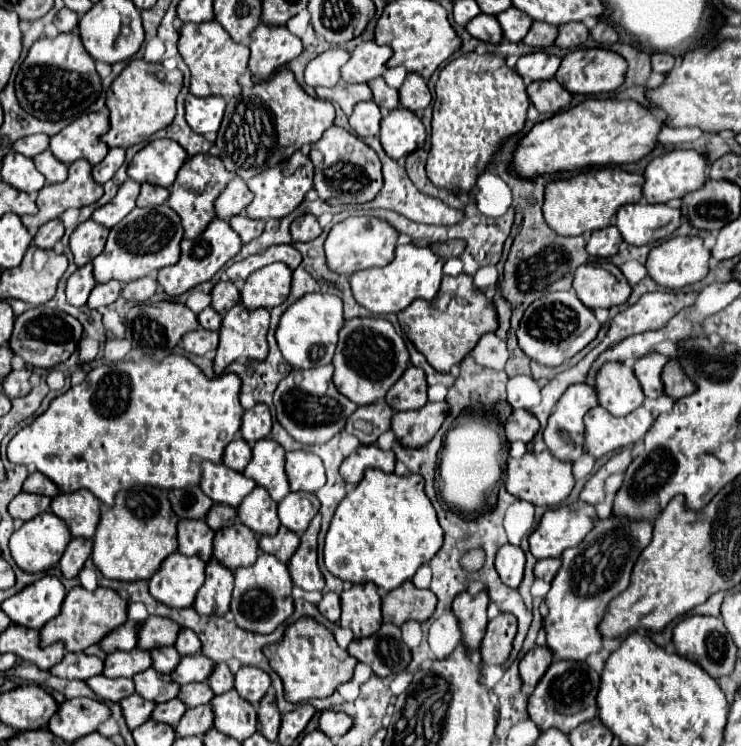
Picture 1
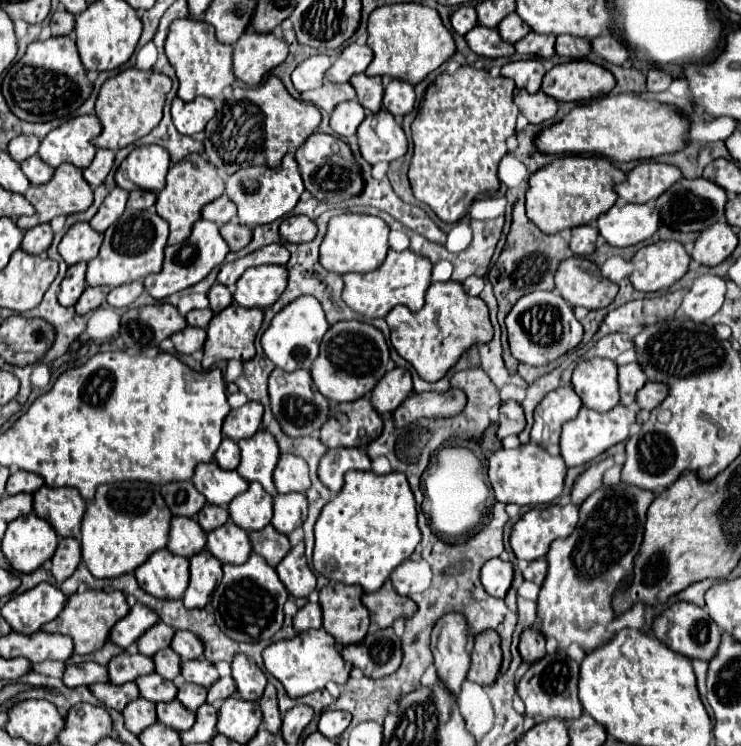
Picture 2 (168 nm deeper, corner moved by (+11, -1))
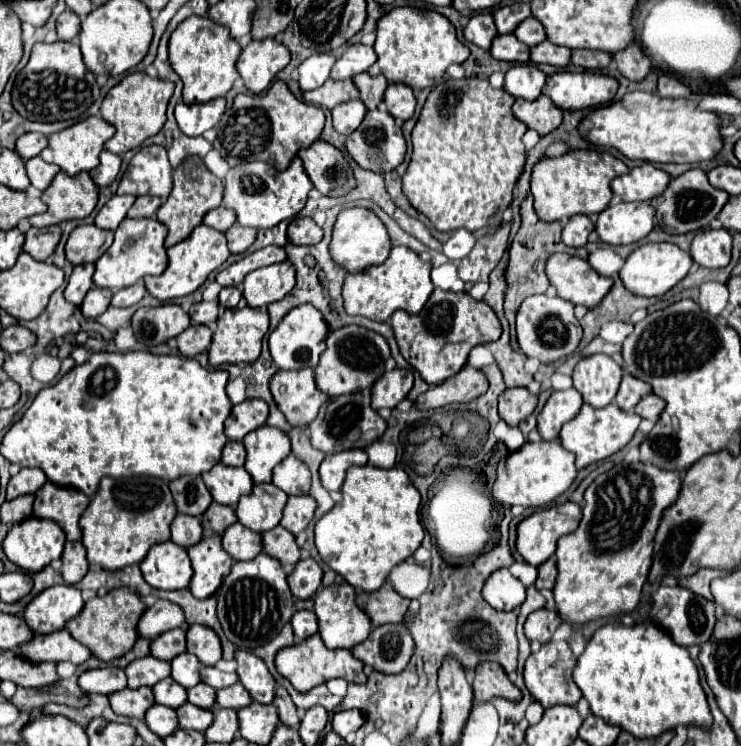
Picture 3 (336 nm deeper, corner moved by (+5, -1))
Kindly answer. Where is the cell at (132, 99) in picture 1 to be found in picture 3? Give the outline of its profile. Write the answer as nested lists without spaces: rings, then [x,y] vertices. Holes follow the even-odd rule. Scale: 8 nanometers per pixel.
[[[130,73],[118,85],[114,85],[102,101],[102,117],[116,127],[116,135],[106,141],[106,149],[124,155],[130,149],[142,145],[144,139],[158,133],[166,123],[166,107],[174,93],[174,83],[164,79],[152,79],[146,73]]]

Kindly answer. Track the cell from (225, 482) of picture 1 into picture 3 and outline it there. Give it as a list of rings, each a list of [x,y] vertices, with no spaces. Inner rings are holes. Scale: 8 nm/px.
[[[224,463],[214,465],[202,477],[214,501],[230,507],[236,507],[238,499],[242,495],[248,495],[254,487],[250,473],[244,467],[226,467]]]

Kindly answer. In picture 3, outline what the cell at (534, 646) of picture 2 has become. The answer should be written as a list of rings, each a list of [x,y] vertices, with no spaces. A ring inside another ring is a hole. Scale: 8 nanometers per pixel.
[[[542,607],[542,609],[528,615],[528,619],[524,623],[524,633],[530,641],[548,643],[560,623],[562,623],[562,619],[554,609]]]

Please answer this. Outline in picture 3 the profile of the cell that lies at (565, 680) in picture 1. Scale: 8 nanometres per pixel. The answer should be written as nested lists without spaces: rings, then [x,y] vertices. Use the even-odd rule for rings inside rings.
[[[548,641],[540,645],[538,651],[534,651],[524,665],[524,683],[532,697],[542,703],[542,707],[554,707],[554,705],[576,705],[582,697],[578,691],[578,685],[572,681],[572,671],[576,667],[576,657],[572,655],[566,641]]]

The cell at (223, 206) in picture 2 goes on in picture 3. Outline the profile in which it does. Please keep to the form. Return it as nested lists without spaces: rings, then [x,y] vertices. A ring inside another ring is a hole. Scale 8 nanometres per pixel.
[[[216,207],[216,209],[212,209],[212,211],[208,211],[204,215],[204,225],[212,227],[216,231],[222,231],[222,233],[228,231],[234,223],[236,223],[234,213],[230,209],[226,209],[226,207]]]

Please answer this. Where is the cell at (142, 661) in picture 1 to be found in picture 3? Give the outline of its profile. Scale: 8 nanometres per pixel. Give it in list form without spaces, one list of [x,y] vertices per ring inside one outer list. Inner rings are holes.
[[[154,657],[136,659],[134,663],[130,663],[130,667],[126,667],[126,675],[130,689],[138,689],[144,685],[154,687],[158,681],[170,677],[170,663]]]

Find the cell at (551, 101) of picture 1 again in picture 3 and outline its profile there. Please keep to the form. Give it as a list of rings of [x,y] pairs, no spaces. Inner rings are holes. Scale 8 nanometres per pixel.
[[[540,95],[536,101],[516,99],[512,111],[516,119],[526,123],[528,129],[538,131],[540,135],[548,135],[562,123],[562,111],[554,107],[554,103],[546,99],[546,95]]]

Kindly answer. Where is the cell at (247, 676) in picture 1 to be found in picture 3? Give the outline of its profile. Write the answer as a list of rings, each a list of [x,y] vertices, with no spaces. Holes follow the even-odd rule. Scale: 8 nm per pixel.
[[[236,651],[236,661],[240,683],[248,689],[252,699],[258,703],[272,703],[276,695],[276,681],[270,675],[266,663],[248,651]]]

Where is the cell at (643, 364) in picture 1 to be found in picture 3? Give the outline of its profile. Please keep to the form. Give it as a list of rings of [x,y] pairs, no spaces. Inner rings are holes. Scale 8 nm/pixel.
[[[624,373],[622,383],[620,383],[620,389],[618,389],[618,393],[616,393],[616,405],[618,405],[622,411],[632,411],[632,409],[636,407],[636,403],[638,403],[644,395],[648,395],[648,393],[652,393],[648,383],[640,381],[640,379],[636,379],[636,377],[628,375],[628,373]]]

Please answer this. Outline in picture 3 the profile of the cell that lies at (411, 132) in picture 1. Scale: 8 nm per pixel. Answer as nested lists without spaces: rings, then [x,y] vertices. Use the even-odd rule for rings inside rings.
[[[378,109],[368,111],[364,115],[362,125],[346,137],[344,147],[350,153],[350,157],[362,169],[368,169],[368,171],[374,171],[374,173],[394,171],[404,161],[404,155],[406,155],[406,141],[404,141],[402,129],[394,123],[394,117],[390,117],[386,111],[378,111]]]

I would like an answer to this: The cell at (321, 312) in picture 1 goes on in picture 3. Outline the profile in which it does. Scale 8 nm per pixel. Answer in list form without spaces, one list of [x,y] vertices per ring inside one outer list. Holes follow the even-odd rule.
[[[300,305],[294,307],[282,321],[280,325],[270,333],[268,345],[270,345],[270,355],[276,363],[278,369],[302,369],[302,367],[316,367],[318,357],[324,351],[328,335],[328,325],[322,319],[322,313],[310,305]]]

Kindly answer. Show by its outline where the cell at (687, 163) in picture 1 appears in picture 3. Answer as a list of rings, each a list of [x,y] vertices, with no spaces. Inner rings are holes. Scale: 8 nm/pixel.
[[[644,163],[640,167],[630,169],[626,175],[614,177],[610,187],[614,197],[620,201],[650,201],[652,197],[662,195],[662,191],[670,183],[670,175]]]

